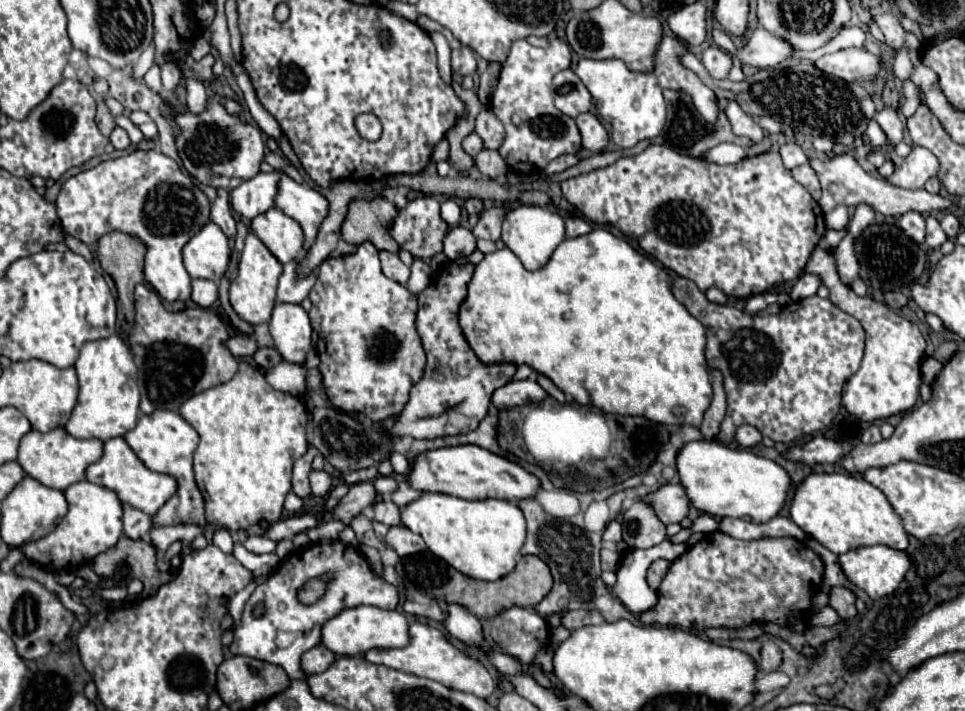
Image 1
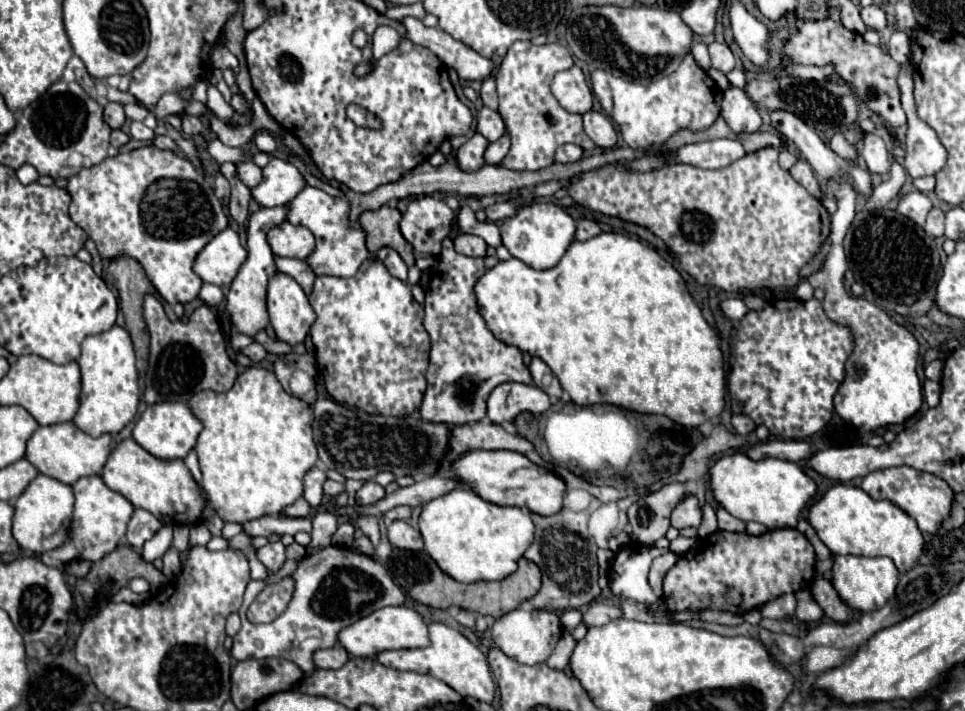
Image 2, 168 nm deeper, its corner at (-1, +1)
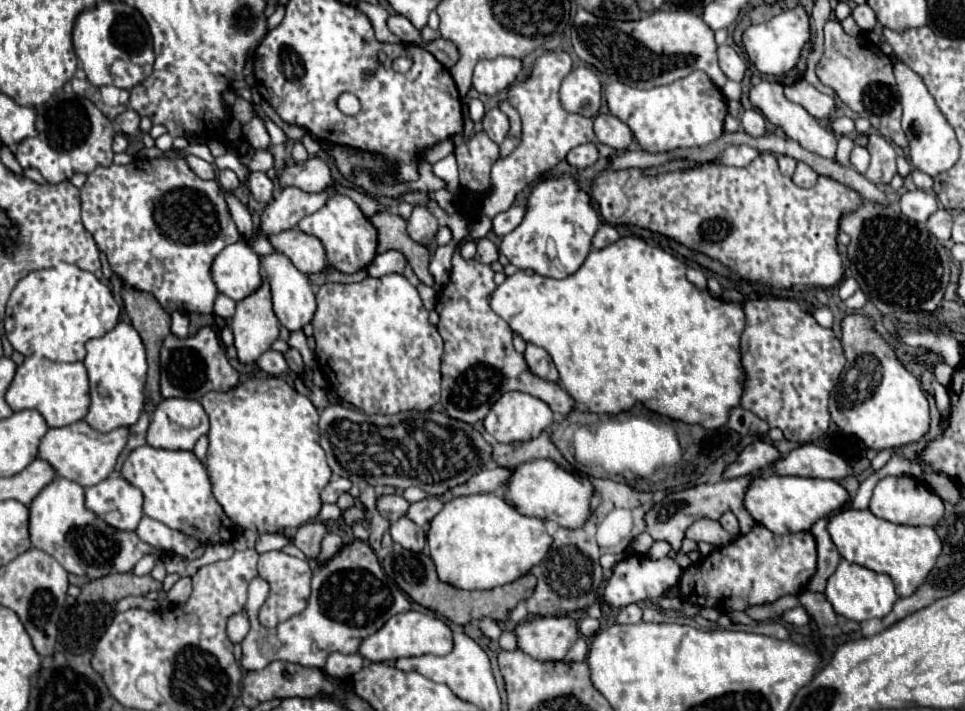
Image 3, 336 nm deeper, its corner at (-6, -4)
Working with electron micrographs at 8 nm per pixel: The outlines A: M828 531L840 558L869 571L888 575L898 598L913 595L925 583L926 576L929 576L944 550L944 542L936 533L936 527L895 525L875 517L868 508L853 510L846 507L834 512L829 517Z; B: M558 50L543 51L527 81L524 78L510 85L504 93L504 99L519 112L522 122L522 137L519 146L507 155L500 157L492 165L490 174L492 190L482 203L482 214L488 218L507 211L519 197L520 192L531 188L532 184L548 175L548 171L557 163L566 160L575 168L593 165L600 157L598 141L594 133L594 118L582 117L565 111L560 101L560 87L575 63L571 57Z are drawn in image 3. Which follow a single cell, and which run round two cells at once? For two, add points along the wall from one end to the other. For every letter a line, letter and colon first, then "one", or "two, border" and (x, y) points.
A: one
B: two, border (596, 141), (577, 144), (566, 154), (566, 159)

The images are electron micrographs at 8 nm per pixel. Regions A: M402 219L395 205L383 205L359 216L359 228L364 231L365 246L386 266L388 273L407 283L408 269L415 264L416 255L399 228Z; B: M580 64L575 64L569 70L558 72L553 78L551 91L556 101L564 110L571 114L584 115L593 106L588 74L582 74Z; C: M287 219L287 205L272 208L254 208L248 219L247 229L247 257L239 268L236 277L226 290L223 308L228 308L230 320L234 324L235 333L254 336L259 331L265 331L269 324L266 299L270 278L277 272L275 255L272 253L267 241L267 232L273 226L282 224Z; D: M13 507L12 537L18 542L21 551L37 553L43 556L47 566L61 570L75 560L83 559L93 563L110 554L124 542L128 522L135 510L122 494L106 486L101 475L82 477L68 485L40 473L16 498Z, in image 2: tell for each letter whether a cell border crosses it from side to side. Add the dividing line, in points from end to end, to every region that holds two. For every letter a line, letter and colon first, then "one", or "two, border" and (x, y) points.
A: two, border (373, 253), (382, 246), (389, 246), (409, 266)
B: one
C: one
D: two, border (71, 485), (74, 503), (65, 538), (60, 545), (47, 550), (43, 556)

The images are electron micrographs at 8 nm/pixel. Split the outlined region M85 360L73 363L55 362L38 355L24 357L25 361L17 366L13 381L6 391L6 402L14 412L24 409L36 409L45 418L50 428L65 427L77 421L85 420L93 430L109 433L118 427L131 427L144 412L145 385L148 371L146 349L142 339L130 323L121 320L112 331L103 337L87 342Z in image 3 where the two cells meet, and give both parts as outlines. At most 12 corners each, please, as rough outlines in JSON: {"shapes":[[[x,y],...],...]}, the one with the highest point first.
{"shapes":[[[121,320],[87,342],[93,430],[144,412],[146,349]],[[24,358],[6,391],[50,428],[84,420],[84,363]]]}

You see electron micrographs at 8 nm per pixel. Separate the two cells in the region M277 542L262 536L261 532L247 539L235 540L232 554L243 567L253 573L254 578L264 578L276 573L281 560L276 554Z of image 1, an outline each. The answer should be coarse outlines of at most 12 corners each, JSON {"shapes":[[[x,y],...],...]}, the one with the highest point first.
{"shapes":[[[261,532],[243,538],[242,544],[252,554],[276,553],[277,542]],[[241,540],[232,554],[256,580],[276,573],[281,562],[276,553],[252,554]]]}

